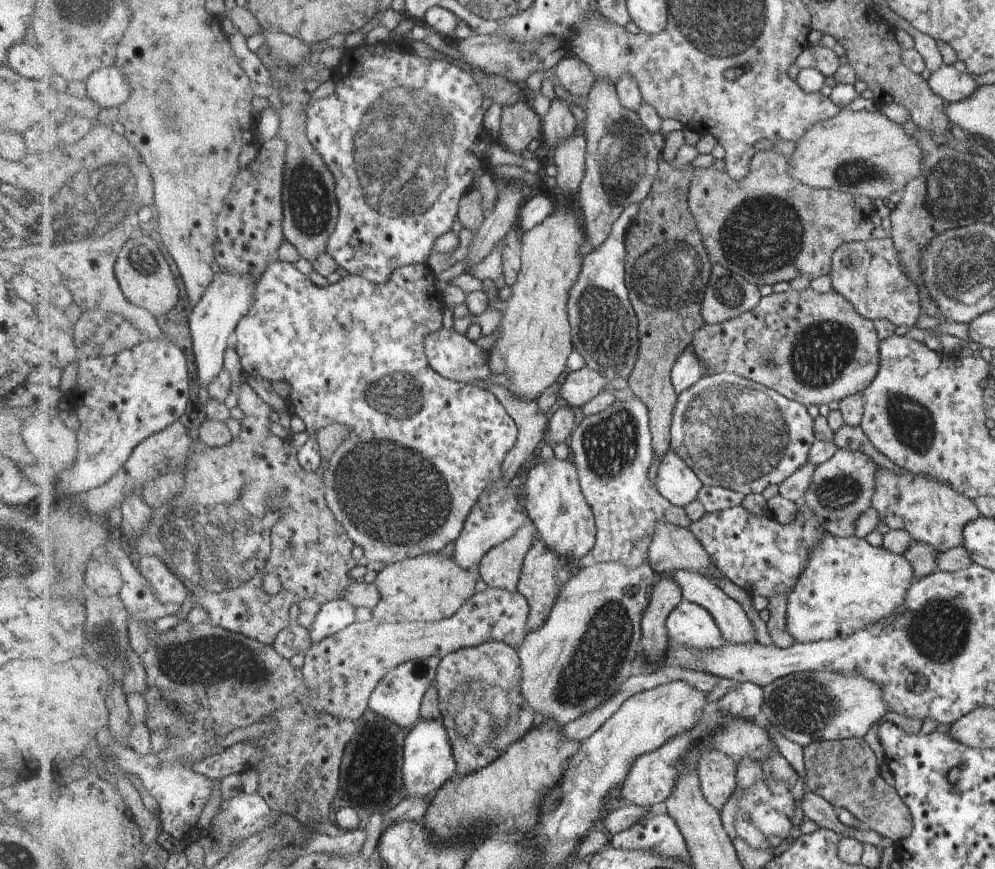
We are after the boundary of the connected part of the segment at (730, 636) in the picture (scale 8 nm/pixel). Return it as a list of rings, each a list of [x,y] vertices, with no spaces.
[[[681,569],[673,572],[673,580],[681,585],[685,599],[689,600],[689,602],[700,604],[712,613],[717,624],[720,626],[724,641],[727,645],[744,645],[755,641],[755,628],[753,628],[749,616],[745,614],[743,606],[737,600],[729,598],[719,586],[713,583],[711,578]]]

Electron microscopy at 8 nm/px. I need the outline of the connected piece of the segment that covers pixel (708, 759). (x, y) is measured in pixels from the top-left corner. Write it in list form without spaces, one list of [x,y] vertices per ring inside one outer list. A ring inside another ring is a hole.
[[[716,748],[705,754],[698,764],[704,795],[719,812],[737,790],[738,766],[731,755]]]

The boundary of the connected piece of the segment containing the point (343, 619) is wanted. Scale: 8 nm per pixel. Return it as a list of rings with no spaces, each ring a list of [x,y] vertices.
[[[345,598],[326,602],[320,608],[316,621],[311,626],[312,641],[320,643],[323,639],[352,626],[356,622],[355,616],[357,616],[357,607]]]

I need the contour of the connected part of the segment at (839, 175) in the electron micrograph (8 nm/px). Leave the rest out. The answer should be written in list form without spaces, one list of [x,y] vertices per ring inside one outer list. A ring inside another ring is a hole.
[[[845,108],[834,117],[821,121],[810,128],[801,140],[796,140],[791,156],[793,178],[816,189],[841,191],[861,198],[885,200],[893,192],[901,192],[914,178],[920,175],[923,166],[923,150],[919,140],[903,131],[900,124],[893,123],[880,111]]]

